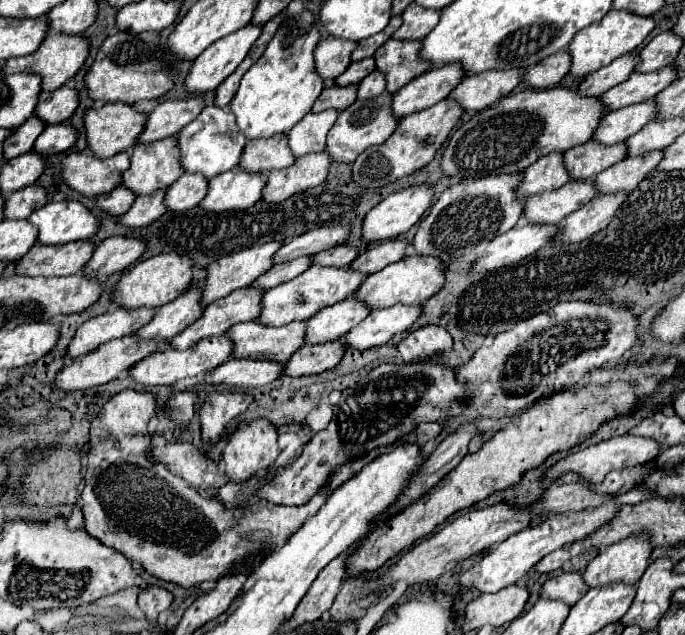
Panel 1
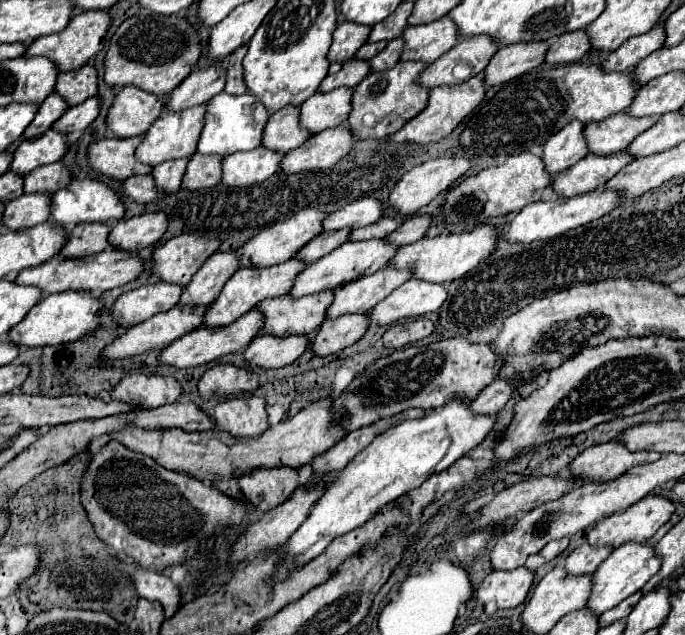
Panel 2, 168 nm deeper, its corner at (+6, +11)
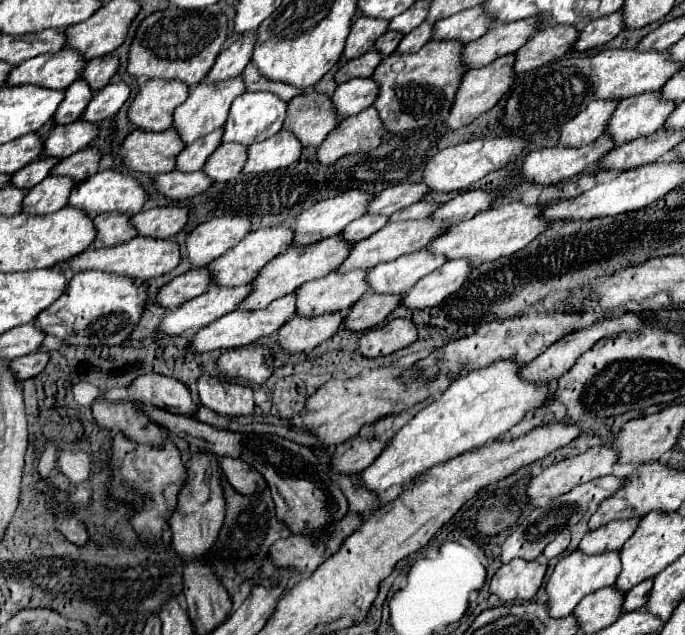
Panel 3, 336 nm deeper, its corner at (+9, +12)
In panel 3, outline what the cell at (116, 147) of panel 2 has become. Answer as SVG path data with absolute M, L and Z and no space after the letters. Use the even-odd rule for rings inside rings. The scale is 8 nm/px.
M169 128L163 132L143 132L133 130L121 142L121 162L141 174L161 174L173 170L175 156L183 148L177 134ZM169 168L169 170L165 170Z

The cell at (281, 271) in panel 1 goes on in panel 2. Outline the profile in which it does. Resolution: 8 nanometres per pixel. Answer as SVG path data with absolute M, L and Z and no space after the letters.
M340 229L340 231L324 231L322 235L318 235L316 239L312 239L306 247L300 249L300 253L296 255L296 259L304 259L306 263L318 261L320 257L328 255L332 249L344 245L348 241L352 229Z

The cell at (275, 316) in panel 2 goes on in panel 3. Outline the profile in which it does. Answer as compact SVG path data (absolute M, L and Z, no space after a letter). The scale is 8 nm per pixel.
M367 272L327 274L321 280L313 280L295 290L295 316L315 318L321 314L335 314L349 310L355 300L367 290Z

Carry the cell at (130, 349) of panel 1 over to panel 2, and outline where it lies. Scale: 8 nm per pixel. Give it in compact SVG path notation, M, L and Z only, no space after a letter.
M182 305L182 309L174 307L170 311L158 313L156 317L150 317L148 321L142 321L140 325L130 327L130 331L126 331L124 335L120 335L110 347L106 347L104 355L112 357L112 359L120 359L120 357L130 357L130 355L138 355L150 349L164 349L168 347L172 341L184 337L186 333L190 333L192 329L198 329L204 321L204 313L208 311L208 305Z

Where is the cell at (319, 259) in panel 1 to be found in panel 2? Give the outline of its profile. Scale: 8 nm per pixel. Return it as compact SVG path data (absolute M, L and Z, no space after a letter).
M382 217L380 221L372 223L370 227L364 227L364 229L358 229L358 231L352 231L350 239L352 241L360 241L360 239L372 239L372 237L388 237L396 227L400 227L404 223L404 217Z

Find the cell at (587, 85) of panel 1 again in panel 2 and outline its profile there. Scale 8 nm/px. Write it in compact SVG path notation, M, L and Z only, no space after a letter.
M654 27L648 33L628 39L618 51L614 51L606 59L604 69L608 69L608 71L634 69L644 57L648 57L652 51L660 49L662 45L664 45L664 27Z

